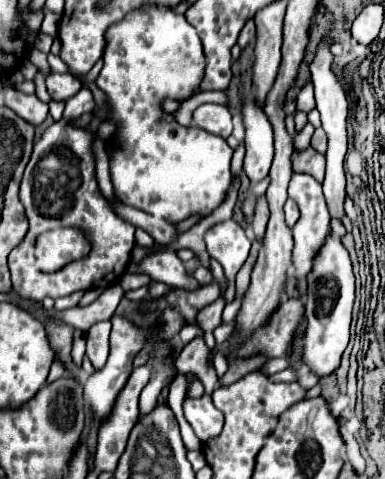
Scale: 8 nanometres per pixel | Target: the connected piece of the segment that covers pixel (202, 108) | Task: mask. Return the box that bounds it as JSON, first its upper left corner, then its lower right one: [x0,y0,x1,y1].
[193,103,233,139]

